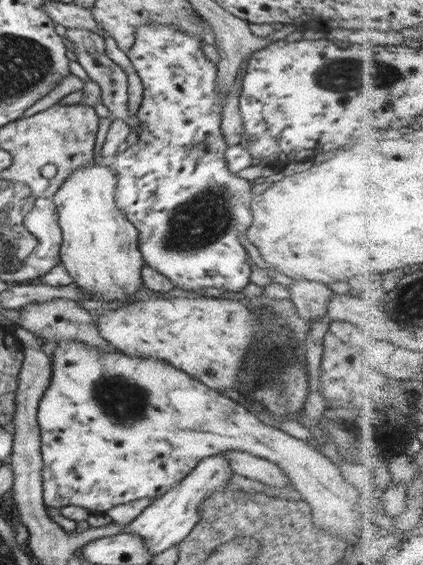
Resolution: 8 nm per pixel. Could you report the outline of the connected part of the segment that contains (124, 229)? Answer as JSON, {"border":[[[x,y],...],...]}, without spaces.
{"border":[[[107,161],[77,168],[55,192],[53,202],[62,231],[60,262],[73,278],[73,284],[82,289],[85,299],[111,302],[127,300],[143,287],[142,268],[146,262],[139,250],[137,228],[117,210],[117,176]]]}

